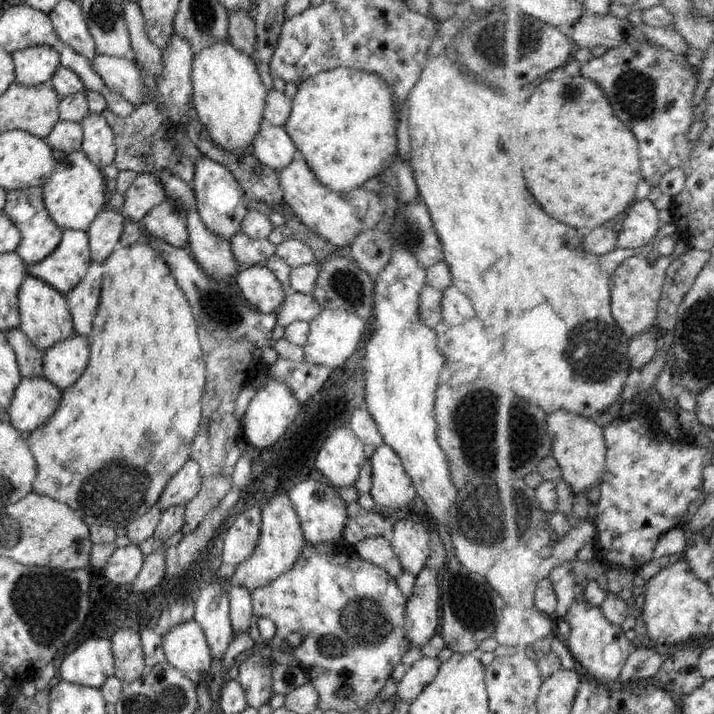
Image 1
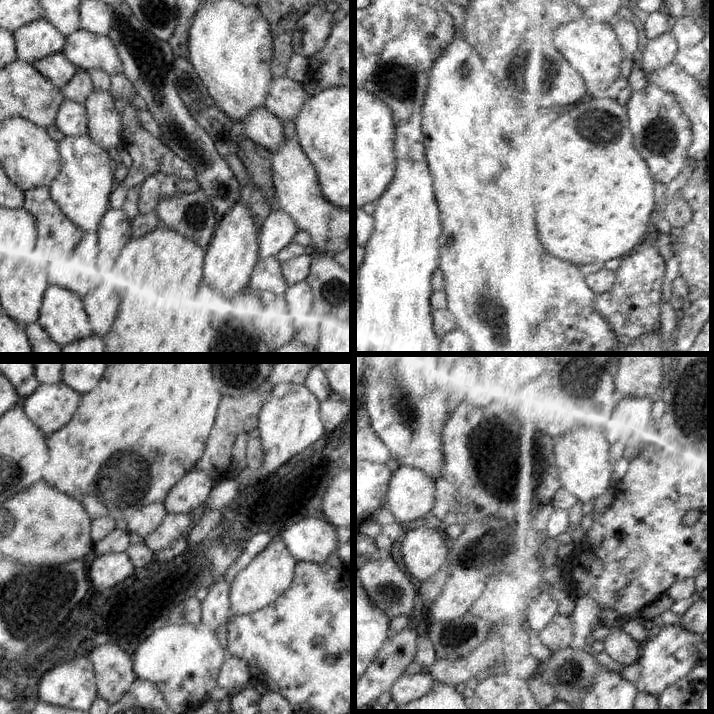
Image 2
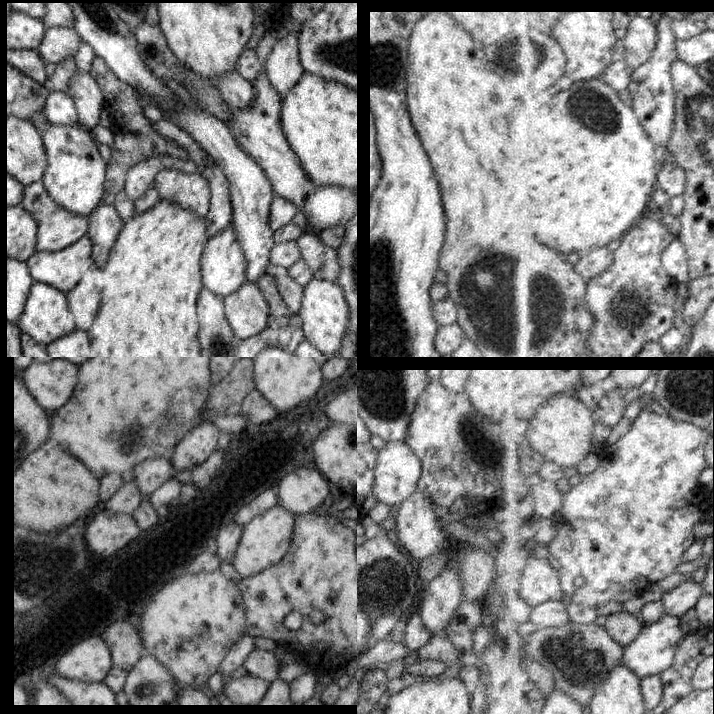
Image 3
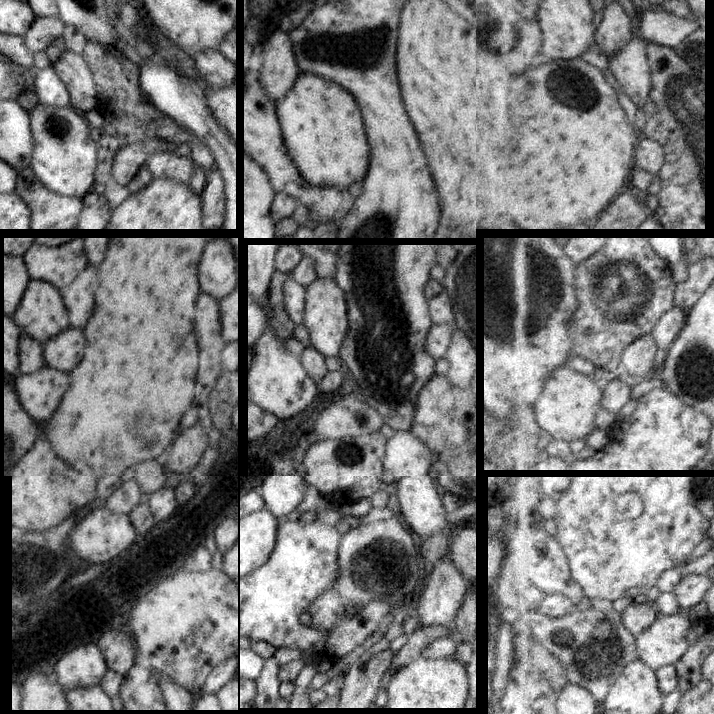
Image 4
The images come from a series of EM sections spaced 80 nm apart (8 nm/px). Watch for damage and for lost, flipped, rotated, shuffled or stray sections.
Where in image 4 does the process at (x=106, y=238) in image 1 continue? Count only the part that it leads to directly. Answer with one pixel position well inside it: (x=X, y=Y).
(x=92, y=220)

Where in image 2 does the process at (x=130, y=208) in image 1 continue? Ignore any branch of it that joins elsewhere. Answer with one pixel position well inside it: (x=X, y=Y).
(x=159, y=185)

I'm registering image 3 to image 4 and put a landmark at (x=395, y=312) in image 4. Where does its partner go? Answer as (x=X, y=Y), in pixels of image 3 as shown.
(x=397, y=318)

